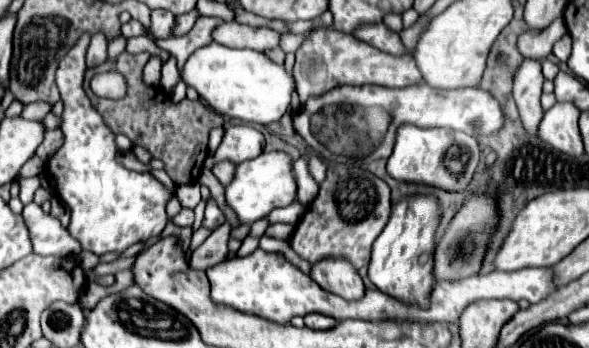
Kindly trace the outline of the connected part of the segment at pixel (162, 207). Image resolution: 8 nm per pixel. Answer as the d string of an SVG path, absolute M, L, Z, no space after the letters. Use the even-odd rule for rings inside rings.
M84 34L62 58L56 70L56 84L64 100L64 144L48 160L46 170L48 176L54 178L60 198L72 210L68 232L80 242L82 250L102 256L106 252L122 252L134 242L160 236L168 222L166 204L172 198L172 192L154 176L126 170L116 162L118 148L114 144L114 134L102 122L102 116L92 108L82 88L88 44L90 34Z

